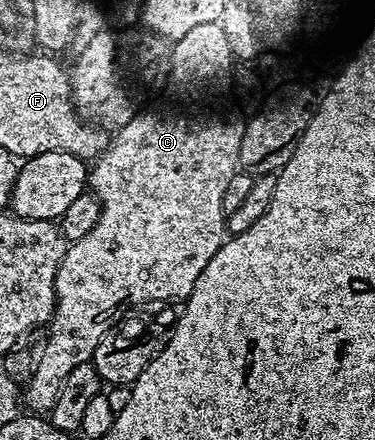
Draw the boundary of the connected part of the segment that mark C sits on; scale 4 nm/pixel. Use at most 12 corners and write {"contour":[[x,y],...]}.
{"contour":[[218,22],[89,167],[24,385],[49,415],[123,314],[189,298],[239,173]]}

